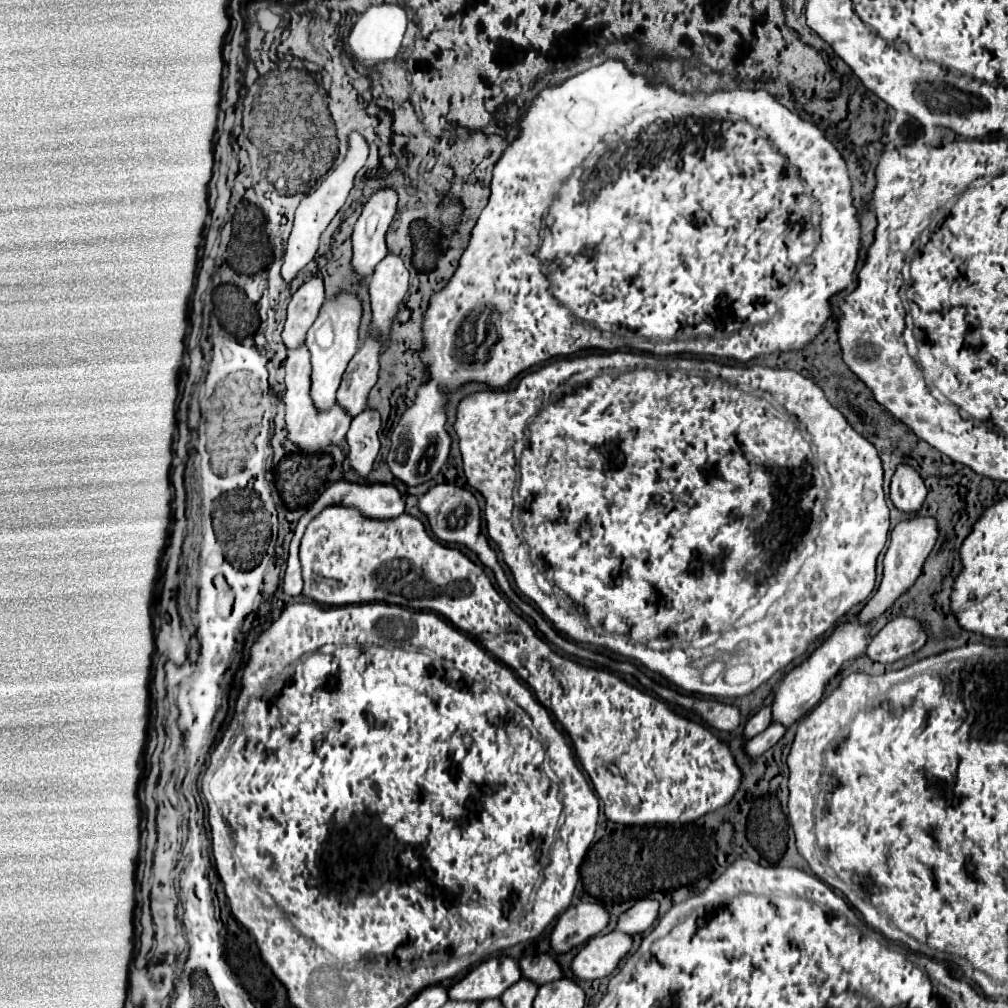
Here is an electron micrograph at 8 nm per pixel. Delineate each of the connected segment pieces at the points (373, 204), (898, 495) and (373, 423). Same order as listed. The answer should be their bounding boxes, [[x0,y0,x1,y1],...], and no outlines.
[[352,187,398,277],[890,463,926,513],[346,409,380,477]]

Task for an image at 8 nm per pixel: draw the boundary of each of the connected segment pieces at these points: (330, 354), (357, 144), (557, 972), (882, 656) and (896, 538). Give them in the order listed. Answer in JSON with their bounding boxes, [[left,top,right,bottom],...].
[[306,291,362,409],[282,131,368,281],[520,953,562,985],[866,617,928,663],[860,515,938,621]]

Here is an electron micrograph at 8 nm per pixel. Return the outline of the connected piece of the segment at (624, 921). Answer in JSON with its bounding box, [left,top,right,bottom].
[616,899,658,935]

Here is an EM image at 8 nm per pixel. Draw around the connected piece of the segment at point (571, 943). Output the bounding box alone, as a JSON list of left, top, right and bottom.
[552,901,610,953]

